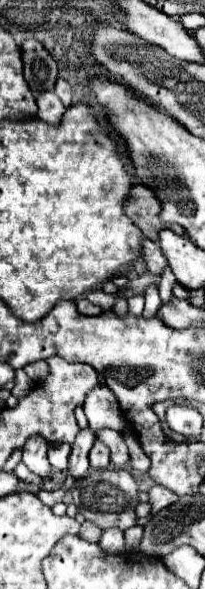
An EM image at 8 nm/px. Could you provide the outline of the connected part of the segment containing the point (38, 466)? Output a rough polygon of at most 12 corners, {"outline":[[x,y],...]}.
{"outline":[[27,438],[23,464],[41,478],[51,476],[47,442]]}

